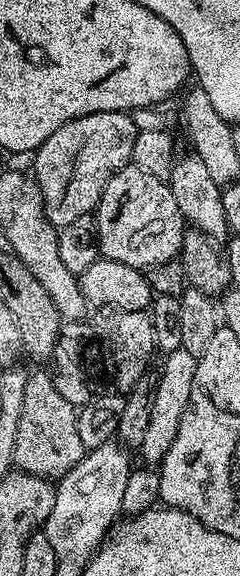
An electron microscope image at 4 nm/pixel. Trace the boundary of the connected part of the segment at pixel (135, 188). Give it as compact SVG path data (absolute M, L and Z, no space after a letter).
M136 165L124 167L111 177L111 181L107 181L103 197L97 202L96 219L95 246L104 258L148 269L180 256L187 224L179 213L175 193L171 193L166 180Z

